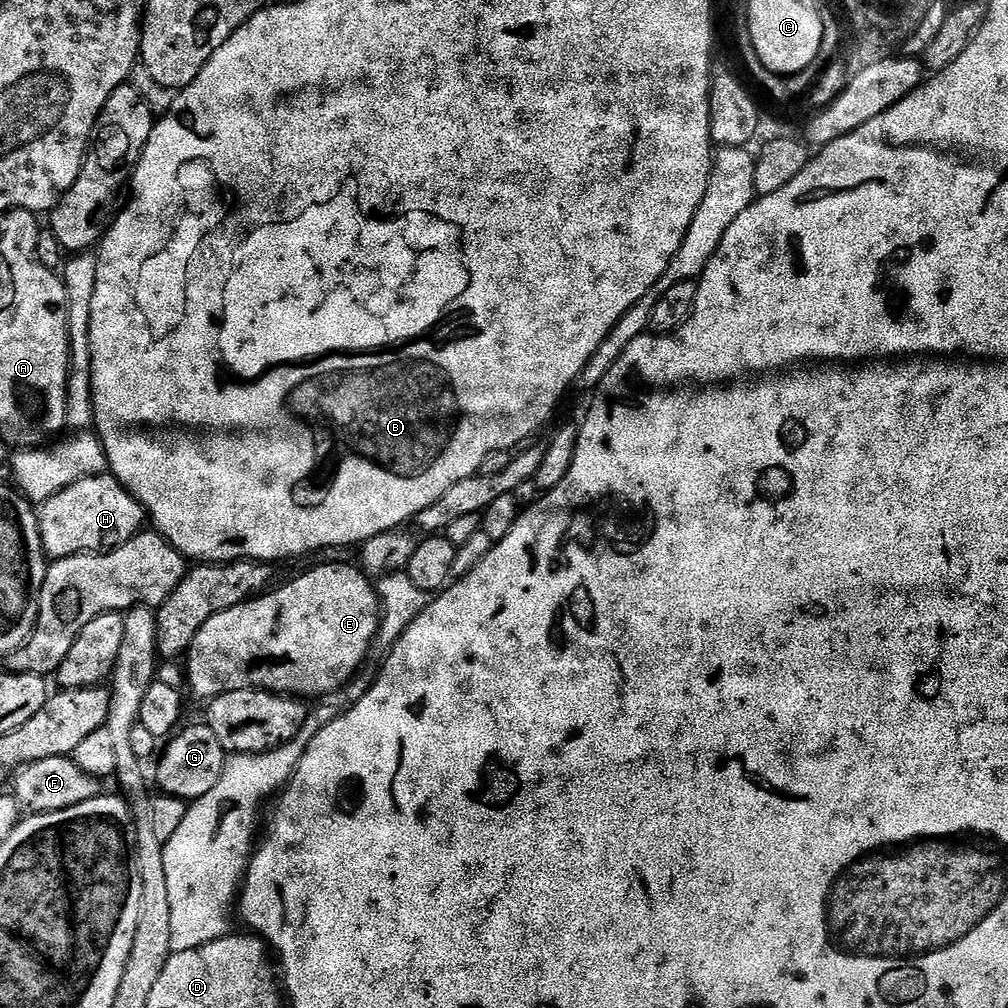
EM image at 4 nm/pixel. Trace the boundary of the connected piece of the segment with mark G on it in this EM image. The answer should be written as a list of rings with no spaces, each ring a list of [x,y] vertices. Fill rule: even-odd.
[[[207,722],[192,724],[189,728],[181,727],[165,744],[168,745],[165,748],[163,745],[158,756],[160,765],[156,768],[156,784],[160,787],[157,789],[163,795],[191,802],[210,794],[210,790],[218,786],[218,778],[222,778],[224,773],[226,753]]]

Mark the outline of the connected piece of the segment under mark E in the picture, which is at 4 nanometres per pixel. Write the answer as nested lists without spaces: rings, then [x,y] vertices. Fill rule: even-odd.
[[[355,563],[348,564],[316,564],[315,567],[309,568],[307,570],[301,571],[301,576],[296,576],[293,578],[289,584],[284,584],[279,588],[279,586],[273,587],[271,590],[265,591],[263,594],[247,600],[244,604],[239,604],[238,606],[234,606],[230,610],[226,610],[225,612],[219,612],[218,614],[214,614],[210,618],[210,622],[206,622],[206,626],[202,626],[202,630],[198,630],[198,634],[194,638],[194,642],[190,645],[186,653],[186,661],[188,660],[188,684],[192,687],[192,692],[197,696],[198,699],[204,700],[203,702],[211,701],[214,696],[221,696],[222,694],[226,694],[227,692],[233,692],[234,690],[246,690],[247,688],[258,688],[261,692],[274,692],[277,694],[287,694],[293,698],[309,698],[308,696],[324,696],[320,698],[328,698],[331,692],[339,693],[341,689],[343,689],[344,685],[348,683],[349,680],[352,679],[353,676],[356,675],[357,672],[360,671],[361,668],[364,667],[364,659],[368,657],[368,651],[370,650],[370,646],[372,645],[372,640],[376,637],[376,631],[378,630],[378,626],[380,625],[380,599],[376,597],[376,590],[373,584],[373,581],[369,579],[369,577],[365,576],[363,571]]]

